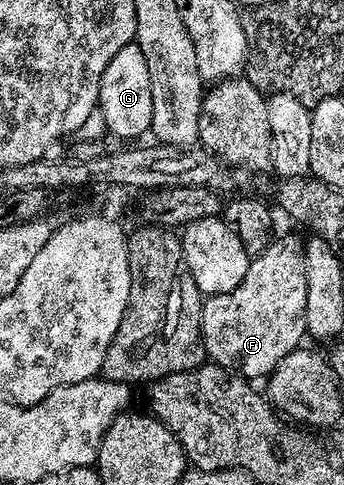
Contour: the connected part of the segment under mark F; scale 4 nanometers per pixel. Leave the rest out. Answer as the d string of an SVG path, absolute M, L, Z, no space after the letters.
M274 241L262 255L254 255L249 260L247 277L231 293L208 296L201 304L201 336L205 354L212 362L227 369L238 368L239 373L248 373L260 380L287 357L287 353L302 346L301 338L306 338L305 310L307 309L307 277L305 260L292 259L285 247Z

